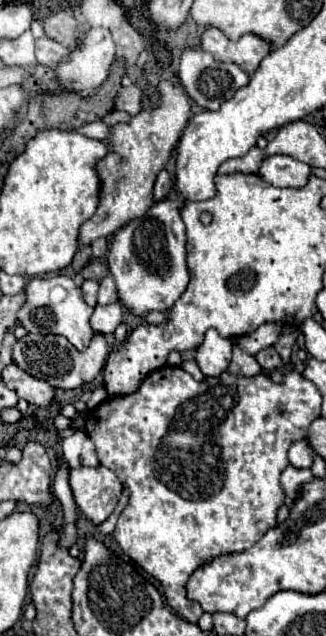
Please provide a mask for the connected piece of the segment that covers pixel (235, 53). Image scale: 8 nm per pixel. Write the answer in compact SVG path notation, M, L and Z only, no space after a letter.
M208 28L202 36L200 48L210 52L220 62L238 64L242 70L246 70L246 74L252 76L258 68L258 62L262 62L262 58L270 54L272 44L256 34L246 34L240 40L232 42L226 38L226 34L222 34L222 30Z

